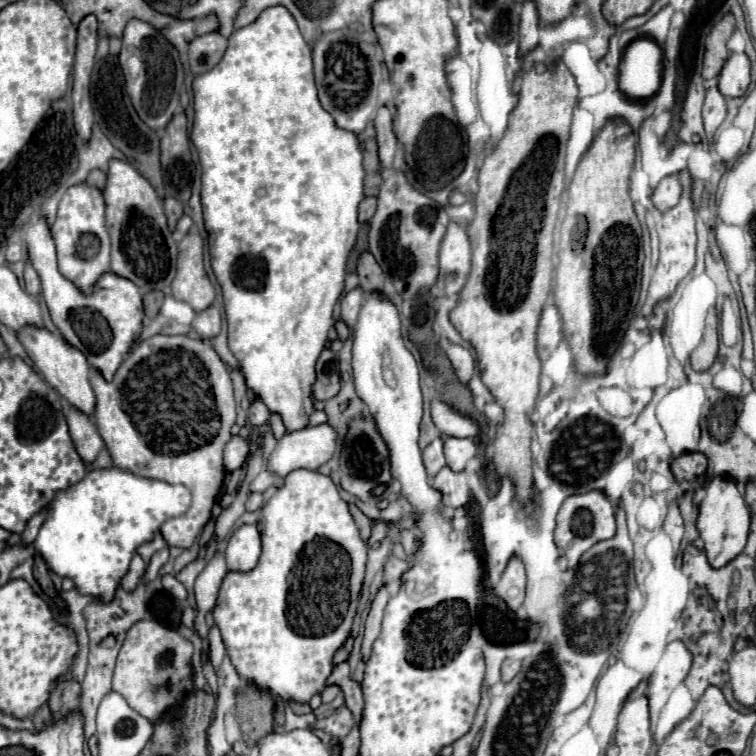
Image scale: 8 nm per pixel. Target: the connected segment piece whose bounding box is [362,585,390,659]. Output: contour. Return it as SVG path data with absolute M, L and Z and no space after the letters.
M382 585L376 599L372 601L372 607L370 607L370 613L368 613L368 619L366 619L366 633L364 633L364 641L362 641L364 659L370 657L370 647L376 641L376 637L380 635L380 621L382 621L382 613L384 613L384 607L386 607L388 599L390 599L388 587Z

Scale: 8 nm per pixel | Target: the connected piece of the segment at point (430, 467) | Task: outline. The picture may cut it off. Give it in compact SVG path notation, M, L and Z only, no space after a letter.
M436 435L436 439L422 451L424 465L428 471L428 477L434 477L444 465L444 435Z

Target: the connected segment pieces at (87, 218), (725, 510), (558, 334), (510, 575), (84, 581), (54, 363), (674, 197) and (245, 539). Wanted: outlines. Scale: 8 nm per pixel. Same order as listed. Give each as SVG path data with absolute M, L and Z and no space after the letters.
M78 183L64 193L56 221L52 223L50 229L56 243L60 273L68 281L76 283L76 287L84 291L84 295L88 295L88 291L96 287L96 279L100 279L100 275L110 271L110 235L104 213L106 207L102 189L90 187L88 183Z
M714 477L706 489L706 497L700 503L698 521L696 521L698 533L704 541L704 553L708 557L708 563L718 569L730 563L738 553L742 553L748 537L750 527L750 511L744 503L744 497L740 495L736 483L728 477Z
M554 305L544 307L540 325L538 325L538 355L542 361L550 357L550 353L558 347L562 339L562 319Z
M510 557L500 583L496 585L496 595L500 599L504 599L508 603L508 607L512 611L516 611L522 601L524 601L524 589L526 589L526 571L524 571L524 563L520 563L520 559Z
M110 467L90 471L80 483L58 493L48 507L50 515L34 541L36 551L56 575L72 577L80 593L110 601L136 547L150 541L166 519L190 507L190 491L184 485L168 485Z
M26 327L18 333L18 339L26 347L30 359L34 361L34 365L38 367L38 371L46 379L46 383L52 385L72 407L76 407L78 411L84 411L84 415L92 417L94 407L96 407L96 397L90 387L90 367L88 367L86 357L82 355L82 351L68 345L60 335L54 335L48 329Z
M676 175L664 177L660 181L660 185L652 193L652 203L654 203L654 207L658 211L668 211L668 209L672 209L678 203L680 193L682 193L682 187L680 187L678 177Z
M242 525L232 533L226 545L226 563L230 571L250 571L260 557L260 533L256 525Z

